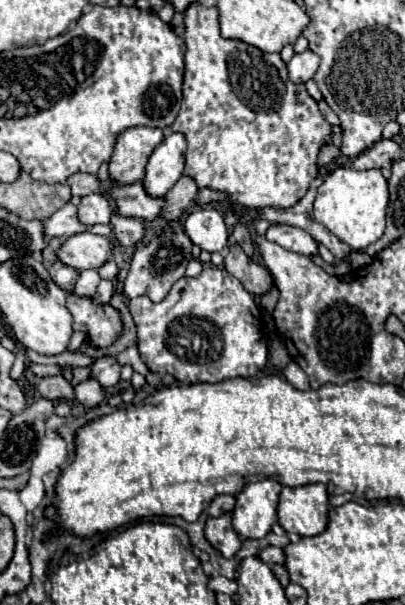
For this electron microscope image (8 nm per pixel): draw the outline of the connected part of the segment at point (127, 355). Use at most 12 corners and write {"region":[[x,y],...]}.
{"region":[[137,346],[117,355],[121,366],[130,365],[142,376],[148,374]]}

